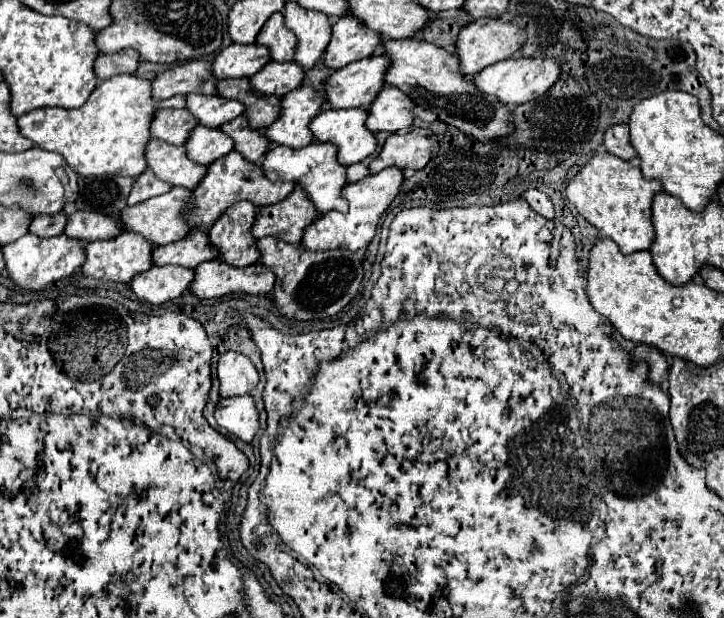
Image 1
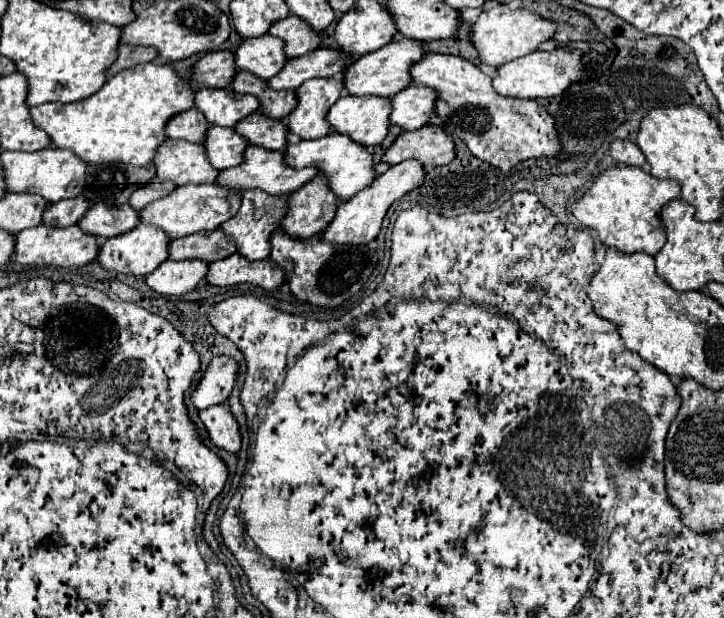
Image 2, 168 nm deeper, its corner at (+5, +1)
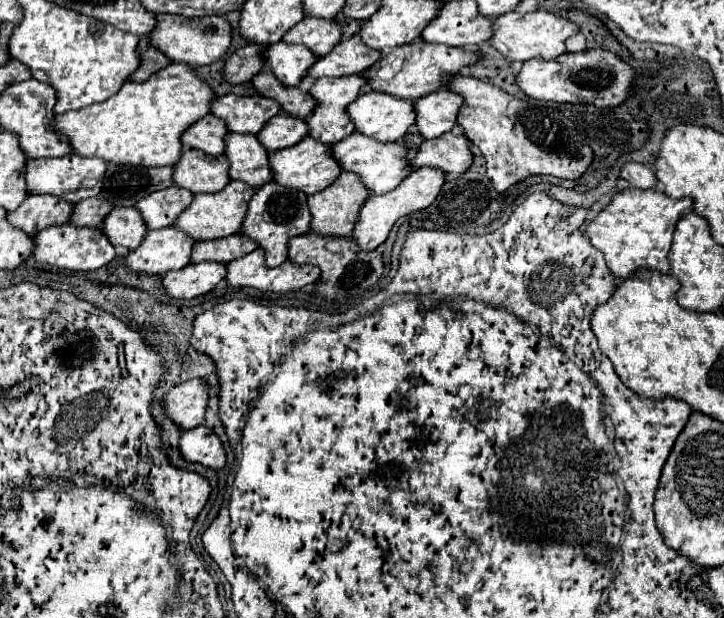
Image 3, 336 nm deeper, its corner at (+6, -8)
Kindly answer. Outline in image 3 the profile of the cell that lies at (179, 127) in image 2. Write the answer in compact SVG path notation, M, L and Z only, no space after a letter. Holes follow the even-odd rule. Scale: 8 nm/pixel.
M207 114L183 132L181 144L183 148L197 148L205 154L219 156L223 154L223 148L225 148L221 142L223 134L227 134L227 126L213 114Z

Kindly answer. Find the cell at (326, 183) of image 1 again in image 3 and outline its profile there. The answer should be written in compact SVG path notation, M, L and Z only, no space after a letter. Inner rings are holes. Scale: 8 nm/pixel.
M353 132L349 138L343 138L341 142L333 144L331 154L339 162L341 170L347 170L347 172L353 172L359 176L363 186L369 190L369 196L379 196L379 194L385 194L389 190L397 188L399 182L409 174L409 172L405 172L407 148L397 142L389 142L389 144L373 142L373 138L365 138L357 132Z

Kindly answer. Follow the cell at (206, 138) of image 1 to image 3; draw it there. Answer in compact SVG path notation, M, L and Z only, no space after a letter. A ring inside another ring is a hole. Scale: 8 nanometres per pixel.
M225 134L225 156L229 160L229 178L259 188L271 180L267 150L251 134Z

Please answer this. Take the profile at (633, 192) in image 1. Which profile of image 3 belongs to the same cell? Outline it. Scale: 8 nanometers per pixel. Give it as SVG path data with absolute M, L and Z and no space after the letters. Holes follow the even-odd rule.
M627 188L613 194L611 202L585 226L589 242L605 254L609 270L617 278L629 278L639 268L655 268L663 274L669 272L669 248L677 220L693 208L691 198L669 198L659 190Z

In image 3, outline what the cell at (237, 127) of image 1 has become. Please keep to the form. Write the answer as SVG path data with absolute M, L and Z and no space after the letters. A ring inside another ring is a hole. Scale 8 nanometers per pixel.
M279 112L271 120L267 120L267 124L257 134L257 140L269 152L275 152L275 150L289 148L289 146L301 142L305 136L307 136L307 130L305 130L303 120L297 120L297 118L289 116L289 114Z

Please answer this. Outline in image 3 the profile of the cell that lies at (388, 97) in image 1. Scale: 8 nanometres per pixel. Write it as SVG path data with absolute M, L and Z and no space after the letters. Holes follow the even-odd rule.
M439 88L439 90L435 90L435 92L431 92L431 94L415 100L413 108L415 108L415 114L417 114L415 126L417 126L419 134L423 138L437 138L437 136L441 136L443 132L447 132L447 130L451 130L455 126L457 112L461 108L461 98L459 98L459 94L453 94L447 88Z

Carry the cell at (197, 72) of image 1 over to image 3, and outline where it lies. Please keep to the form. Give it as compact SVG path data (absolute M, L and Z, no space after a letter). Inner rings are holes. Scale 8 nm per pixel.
M247 44L241 52L233 52L221 70L221 78L231 86L249 82L263 68L261 50L263 46L259 44Z

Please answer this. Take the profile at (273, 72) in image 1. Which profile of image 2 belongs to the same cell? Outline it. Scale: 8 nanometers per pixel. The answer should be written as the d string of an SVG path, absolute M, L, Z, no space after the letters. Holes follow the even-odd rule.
M320 47L320 49L316 49L316 51L310 51L310 53L302 55L302 57L298 57L298 59L290 59L290 61L284 65L284 69L282 69L276 77L270 79L268 85L270 85L272 89L298 89L298 87L300 87L304 81L308 81L308 79L314 79L314 77L334 77L336 73L344 73L348 61L354 61L354 59L352 59L352 57L346 57L346 53L338 53L338 51L334 51L334 49L324 49L324 47Z

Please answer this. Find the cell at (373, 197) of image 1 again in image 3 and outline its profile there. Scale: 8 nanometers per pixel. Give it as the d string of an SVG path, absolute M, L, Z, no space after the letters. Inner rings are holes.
M417 168L395 190L391 190L391 192L387 192L383 196L367 198L365 204L361 206L361 210L359 210L359 218L357 218L355 228L351 232L353 242L361 250L375 250L379 244L383 244L387 240L389 230L397 222L397 218L401 218L405 214L411 214L415 210L427 208L437 198L443 182L445 182L445 174L441 170L435 170L435 168Z

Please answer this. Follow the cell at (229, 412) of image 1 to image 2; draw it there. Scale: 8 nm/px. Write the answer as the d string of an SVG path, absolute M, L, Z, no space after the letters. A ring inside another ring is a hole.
M226 403L202 409L198 415L200 415L200 419L202 419L202 423L204 423L206 431L208 431L210 441L216 447L226 449L230 453L240 451L240 441L242 441L240 429L238 429L238 423L232 417L232 413L230 413Z

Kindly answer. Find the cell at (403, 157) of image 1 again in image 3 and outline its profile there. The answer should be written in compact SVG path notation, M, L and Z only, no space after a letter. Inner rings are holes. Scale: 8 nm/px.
M445 132L433 140L425 140L417 154L409 160L409 168L431 166L445 174L463 174L473 162L469 140L453 132Z

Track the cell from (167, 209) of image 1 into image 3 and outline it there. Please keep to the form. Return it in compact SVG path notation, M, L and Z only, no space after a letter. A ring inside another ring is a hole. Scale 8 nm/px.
M229 182L221 192L215 194L195 194L193 202L189 204L187 210L183 210L177 220L175 220L175 228L179 228L181 232L185 232L189 238L193 240L215 240L215 238L223 238L223 236L231 236L237 234L247 210L247 202L253 196L255 188L245 184L245 182Z

